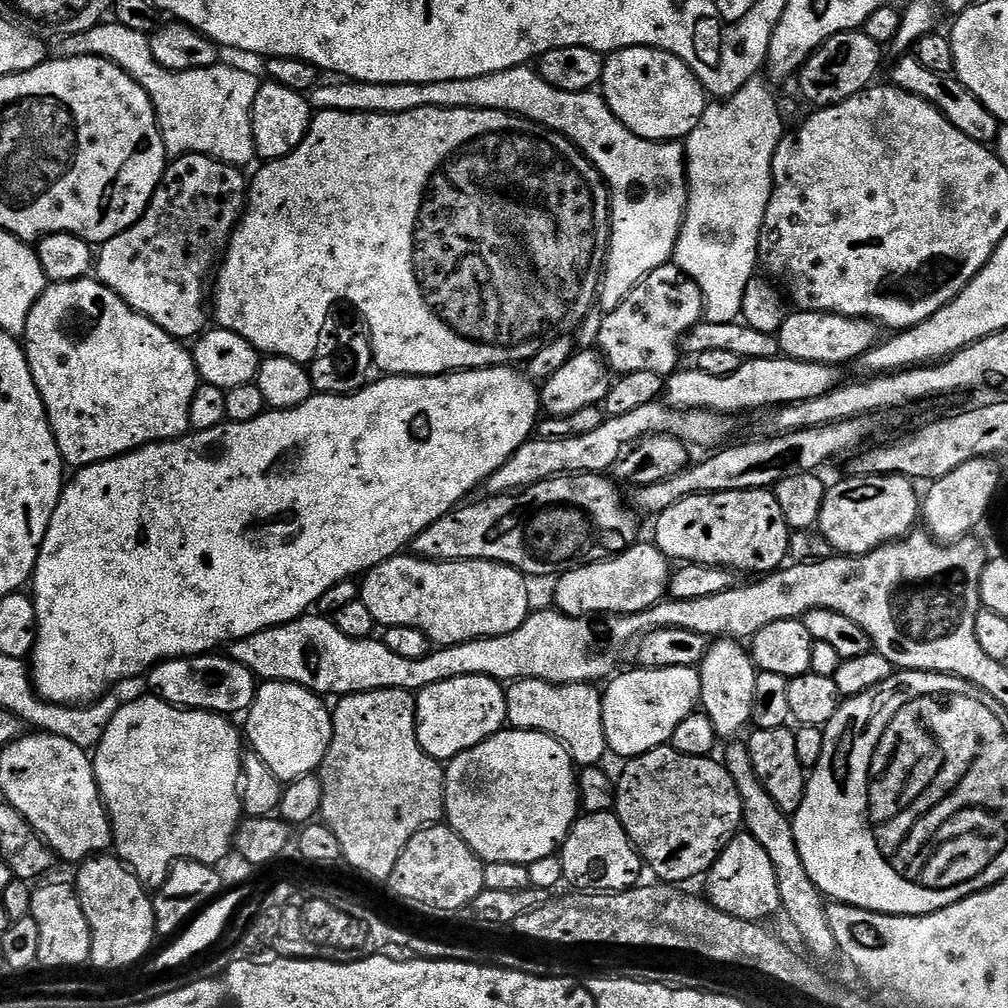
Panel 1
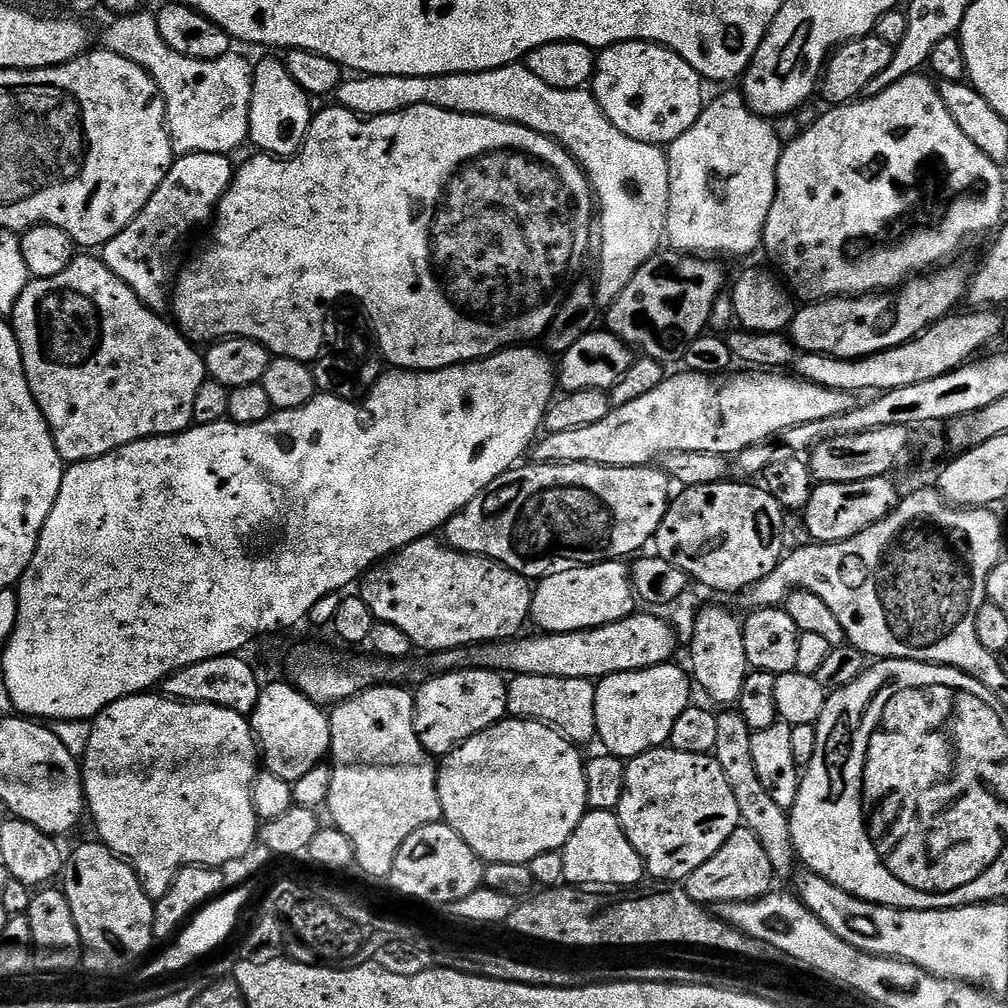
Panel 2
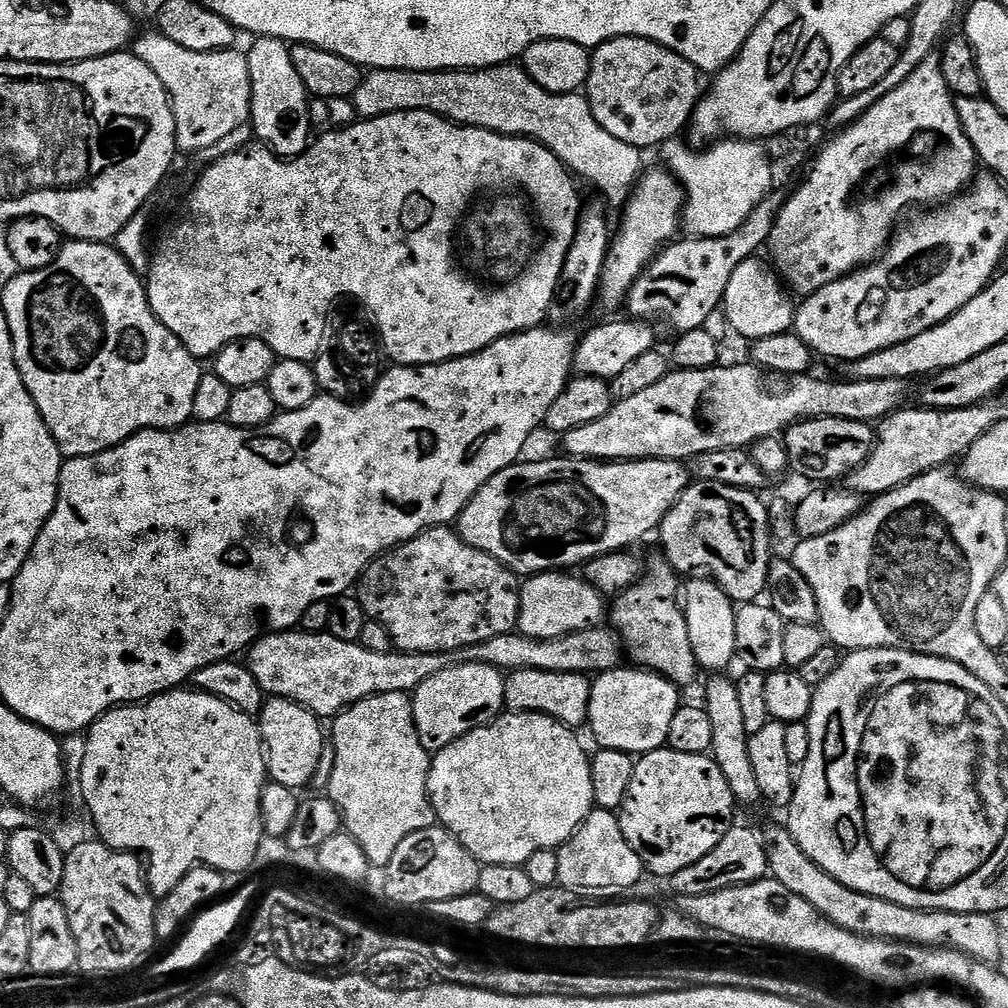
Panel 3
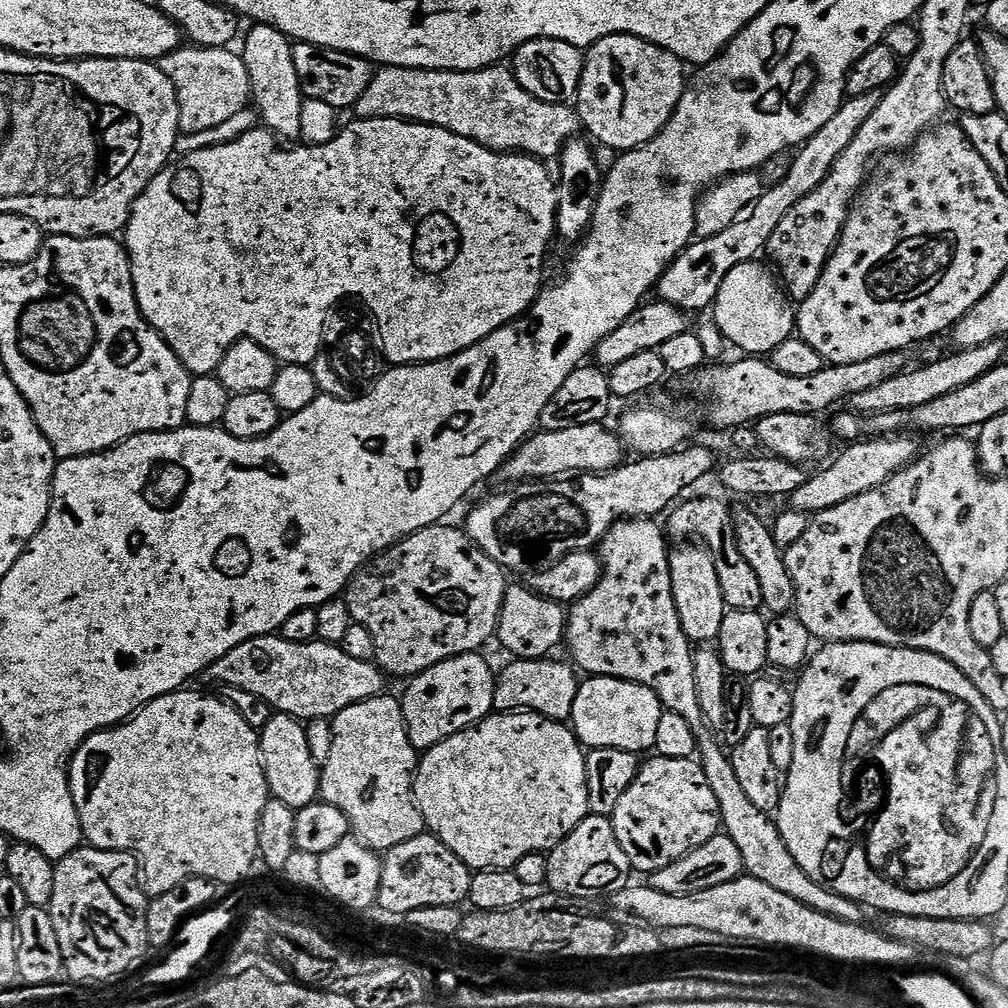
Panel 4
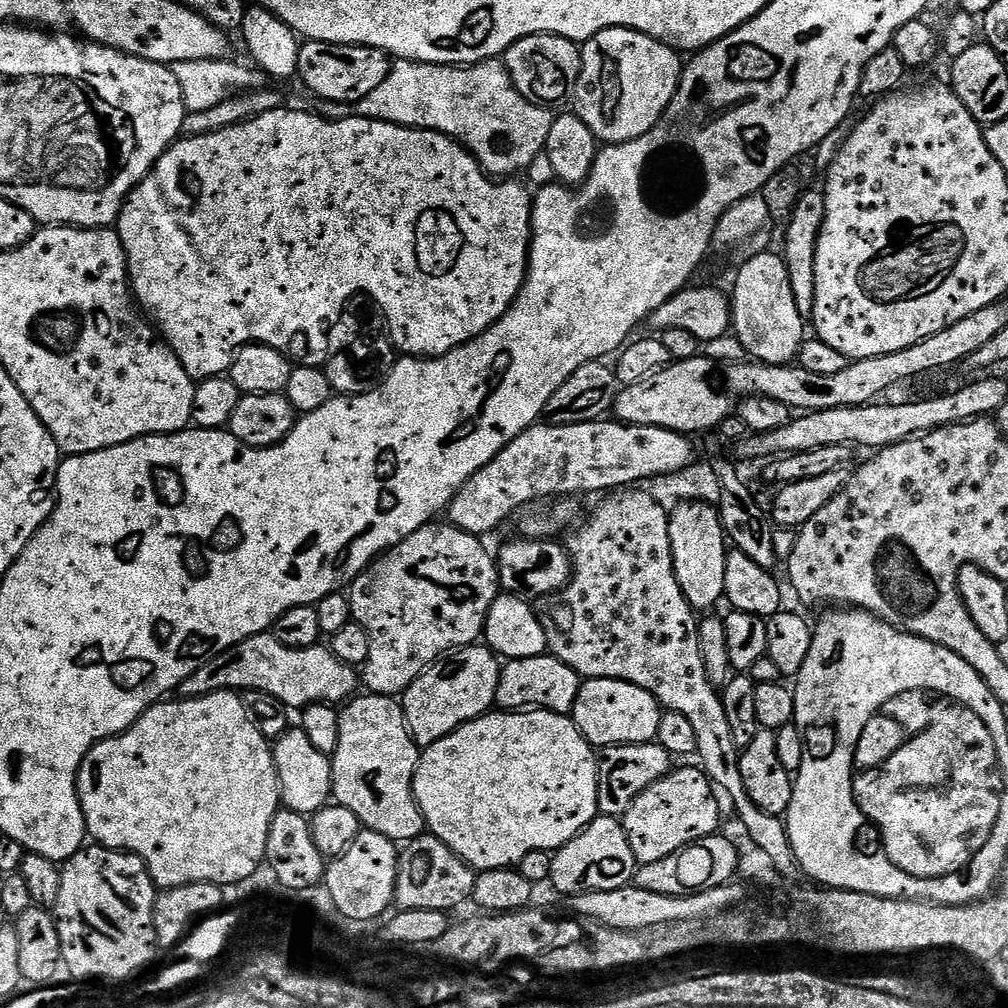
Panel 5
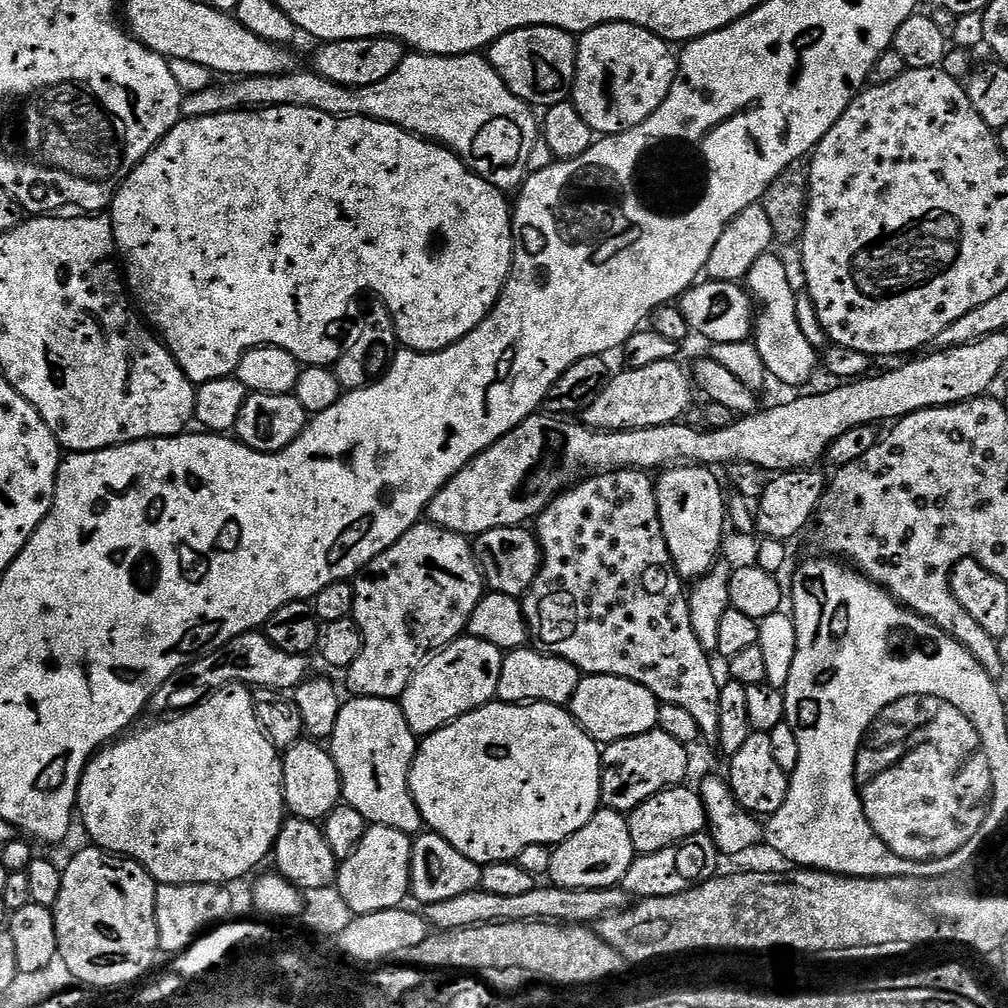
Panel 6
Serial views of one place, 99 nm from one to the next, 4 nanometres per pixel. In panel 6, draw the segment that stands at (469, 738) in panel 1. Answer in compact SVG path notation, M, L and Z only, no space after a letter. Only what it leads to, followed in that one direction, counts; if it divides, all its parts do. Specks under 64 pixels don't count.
M465 634L425 660L398 700L412 733L423 738L475 708L493 703L497 699L498 678L502 674L504 658L505 653L498 646Z

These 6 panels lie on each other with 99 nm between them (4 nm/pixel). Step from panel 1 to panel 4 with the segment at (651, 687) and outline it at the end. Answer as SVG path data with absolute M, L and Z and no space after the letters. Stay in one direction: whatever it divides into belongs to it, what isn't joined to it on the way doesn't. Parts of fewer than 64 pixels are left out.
M588 676L581 683L570 724L585 749L617 748L644 754L647 748L655 749L665 710L652 688L613 676Z

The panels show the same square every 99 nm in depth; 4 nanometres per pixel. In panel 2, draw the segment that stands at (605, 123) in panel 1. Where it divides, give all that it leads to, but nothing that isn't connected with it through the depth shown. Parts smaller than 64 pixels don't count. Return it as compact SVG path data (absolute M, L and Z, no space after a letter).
M523 63L507 64L504 68L495 68L494 70L486 70L485 72L467 72L466 74L450 74L449 76L361 76L348 78L341 83L340 87L334 93L335 103L339 107L350 110L358 116L365 118L369 116L381 116L382 114L394 114L398 110L406 110L413 108L419 104L426 106L438 106L442 110L450 110L451 112L461 112L462 114L470 114L471 116L489 116L495 120L505 120L511 124L521 124L530 130L534 130L538 134L548 136L551 140L555 140L557 144L561 144L564 149L572 155L575 160L580 163L584 169L585 176L588 177L588 183L592 185L595 203L598 205L598 228L600 224L600 277L594 280L594 291L596 294L596 303L601 309L608 309L618 298L618 294L622 294L622 290L626 290L626 286L630 282L630 278L634 278L634 274L642 265L647 262L651 256L655 256L661 247L662 241L666 236L666 225L668 222L668 203L670 202L670 170L668 169L668 153L663 147L647 144L646 142L638 142L634 138L630 138L626 134L622 134L622 130L618 130L618 126L614 126L610 122L610 118L606 118L606 114L598 106L595 96L591 91L581 90L579 88L571 88L570 90L562 90L554 86L546 86L546 82L542 82L542 78L534 78L534 74L530 74L530 70Z

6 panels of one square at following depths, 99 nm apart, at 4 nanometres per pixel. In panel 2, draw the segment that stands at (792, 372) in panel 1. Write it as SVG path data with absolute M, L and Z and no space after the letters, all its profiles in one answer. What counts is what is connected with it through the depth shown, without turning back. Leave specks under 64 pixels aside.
M968 310L965 316L949 315L947 318L937 320L930 328L925 328L920 335L902 346L894 346L890 350L882 350L878 354L863 356L857 360L837 360L835 356L823 356L817 352L805 352L797 355L794 372L801 380L818 387L826 387L834 391L868 392L864 394L879 394L890 390L902 390L902 386L914 386L914 382L930 382L930 378L942 378L942 374L953 372L955 368L969 363L977 355L979 348L984 348L1000 332L1004 320L996 310Z

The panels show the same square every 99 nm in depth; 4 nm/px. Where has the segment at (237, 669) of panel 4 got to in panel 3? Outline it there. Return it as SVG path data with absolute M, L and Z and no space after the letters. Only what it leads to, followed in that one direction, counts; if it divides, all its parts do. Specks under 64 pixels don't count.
M601 626L549 640L535 640L513 630L453 652L393 650L374 654L374 650L366 650L359 642L342 642L342 638L329 636L327 631L289 630L261 636L247 649L246 663L258 686L269 697L292 700L321 718L335 718L368 696L387 692L411 694L426 678L434 678L434 674L442 674L442 670L459 664L485 664L505 674L518 670L550 670L554 674L579 676L608 672L621 667L622 645L615 632Z

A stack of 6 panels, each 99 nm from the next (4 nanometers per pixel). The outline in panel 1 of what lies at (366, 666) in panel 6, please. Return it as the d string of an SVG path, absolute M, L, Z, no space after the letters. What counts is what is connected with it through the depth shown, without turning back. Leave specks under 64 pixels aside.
M415 554L391 556L386 562L363 573L359 581L359 600L374 614L377 625L384 628L410 626L422 630L433 645L449 648L471 640L485 640L491 636L510 634L526 622L533 607L528 597L528 584L524 573L493 560L422 560Z

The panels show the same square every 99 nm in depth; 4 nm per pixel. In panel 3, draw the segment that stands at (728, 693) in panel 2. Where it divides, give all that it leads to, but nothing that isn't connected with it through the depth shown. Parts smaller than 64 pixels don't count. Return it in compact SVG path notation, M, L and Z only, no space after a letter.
M692 578L682 588L682 607L686 626L690 630L690 646L701 669L708 674L720 674L734 664L736 643L734 642L734 618L737 605L711 578Z

